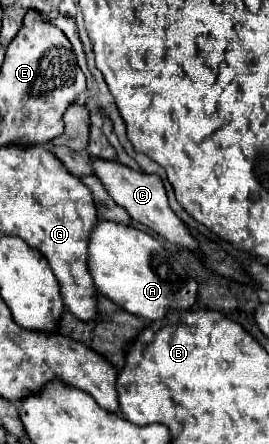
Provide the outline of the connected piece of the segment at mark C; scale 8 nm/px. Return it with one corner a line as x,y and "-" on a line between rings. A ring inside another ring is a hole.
90,157
92,159
92,167
94,167
94,175
102,181
102,185
106,187
106,191
110,193
110,197
120,205
124,207
130,217
138,223
144,223
146,227
150,227
152,231
156,231
158,235
166,237
170,243
176,243
176,245
182,245
190,251
196,251
198,245
196,241
192,239
190,231
186,229
186,225
176,217
176,213
170,209
168,205
168,197
166,197
166,191
164,191
164,185
162,185
162,179
158,175
150,175
150,173
142,173
142,171
134,171
130,169
128,165
122,165
118,161
104,161
104,159
96,159
96,157

